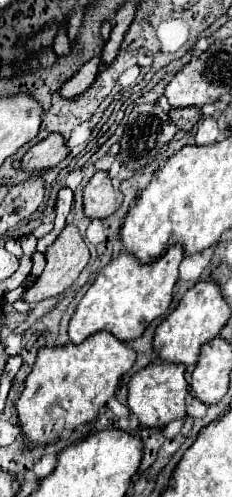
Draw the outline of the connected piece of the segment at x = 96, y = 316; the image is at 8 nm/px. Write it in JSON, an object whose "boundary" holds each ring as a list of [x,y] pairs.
{"boundary":[[[182,244],[170,246],[168,252],[164,252],[150,264],[142,264],[130,252],[120,252],[110,264],[106,264],[98,272],[96,280],[92,282],[84,298],[78,302],[76,312],[70,318],[70,340],[74,344],[80,344],[90,334],[100,330],[106,330],[124,342],[138,338],[154,318],[166,314],[166,310],[170,308],[174,286],[178,280],[178,266],[184,256],[186,250],[182,248]]]}

